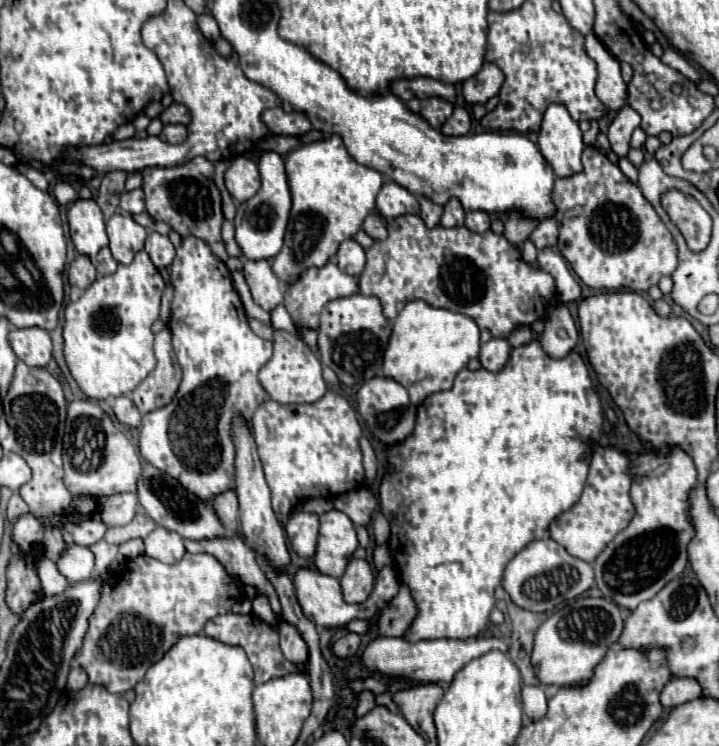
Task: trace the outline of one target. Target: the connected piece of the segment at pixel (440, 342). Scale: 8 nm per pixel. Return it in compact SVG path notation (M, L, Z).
M415 300L393 322L393 334L383 356L383 372L405 386L411 402L417 406L433 392L449 390L455 374L479 356L479 344L479 328L471 318Z

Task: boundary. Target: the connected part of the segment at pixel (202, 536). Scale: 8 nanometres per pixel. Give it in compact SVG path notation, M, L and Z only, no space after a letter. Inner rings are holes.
M151 464L143 468L143 476L137 484L137 494L139 494L139 502L145 508L145 512L159 526L177 532L185 540L213 540L213 538L227 536L227 530L219 522L219 516L215 514L215 508L211 506L211 502L199 500L195 494L187 492L175 478L171 478L169 474L163 474Z

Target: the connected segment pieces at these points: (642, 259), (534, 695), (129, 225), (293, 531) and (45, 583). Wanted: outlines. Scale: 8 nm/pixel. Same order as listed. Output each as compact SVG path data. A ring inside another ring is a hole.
M595 146L583 150L583 170L565 178L555 178L555 208L559 224L559 252L567 258L575 274L595 290L633 290L643 292L655 286L663 276L671 276L677 268L677 246L661 222L653 206L643 198L641 190L633 186L617 164L609 162Z
M539 686L523 688L523 712L531 722L535 722L547 714L547 698Z
M119 212L109 218L107 236L109 236L109 248L113 258L119 264L131 264L135 252L143 248L147 232L129 214Z
M295 512L287 526L287 540L289 546L303 558L311 558L315 554L315 544L319 536L319 518L307 512Z
M41 558L39 566L37 566L37 574L39 574L39 582L41 582L41 592L43 596L55 596L61 594L69 582L59 574L59 570L55 568L55 562L51 562L49 558Z

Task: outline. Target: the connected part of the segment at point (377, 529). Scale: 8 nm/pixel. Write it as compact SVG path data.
M378 512L372 521L372 533L375 544L385 544L389 540L390 525L381 512Z

